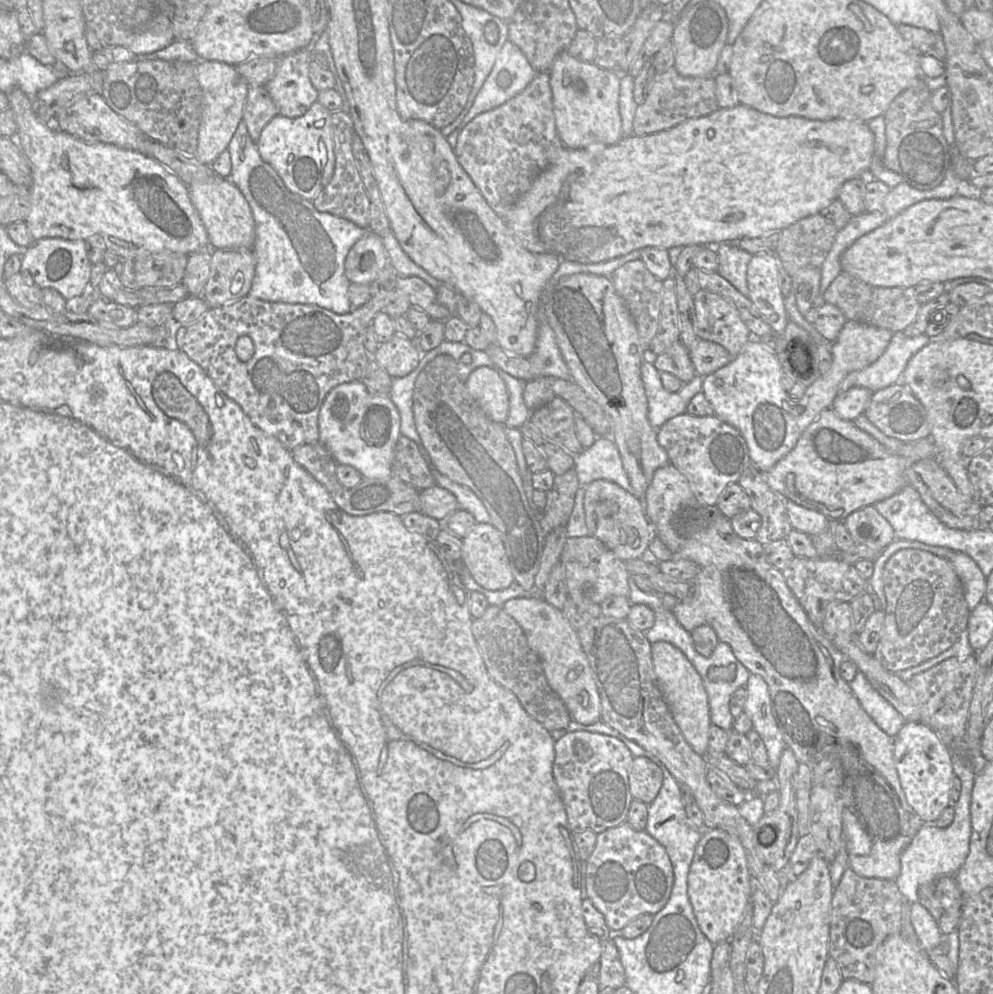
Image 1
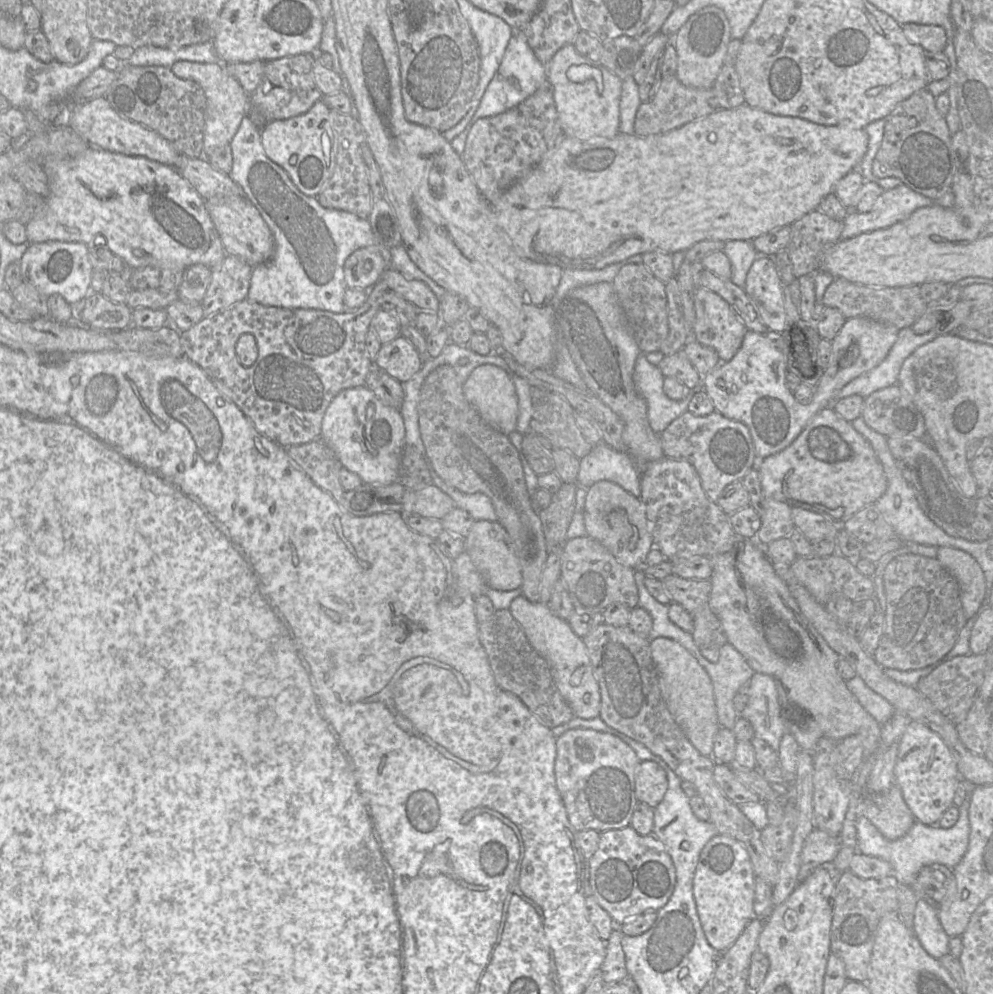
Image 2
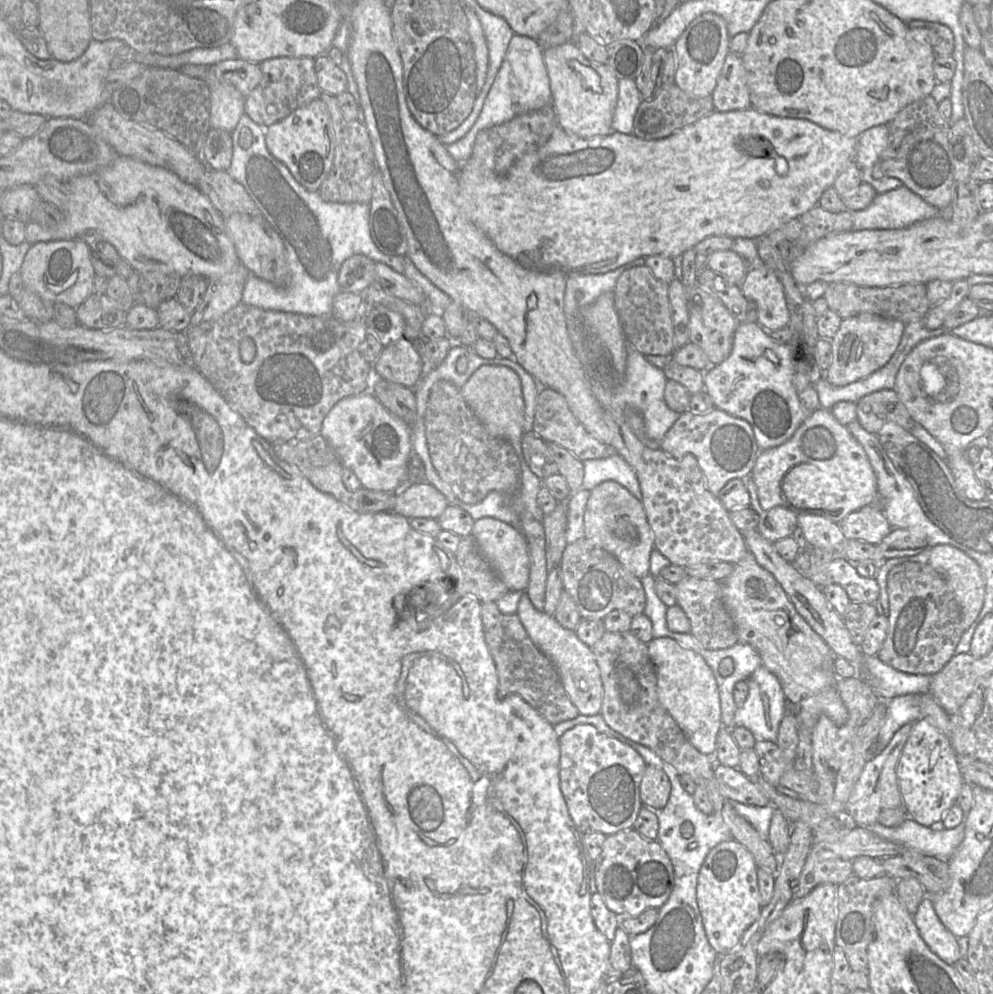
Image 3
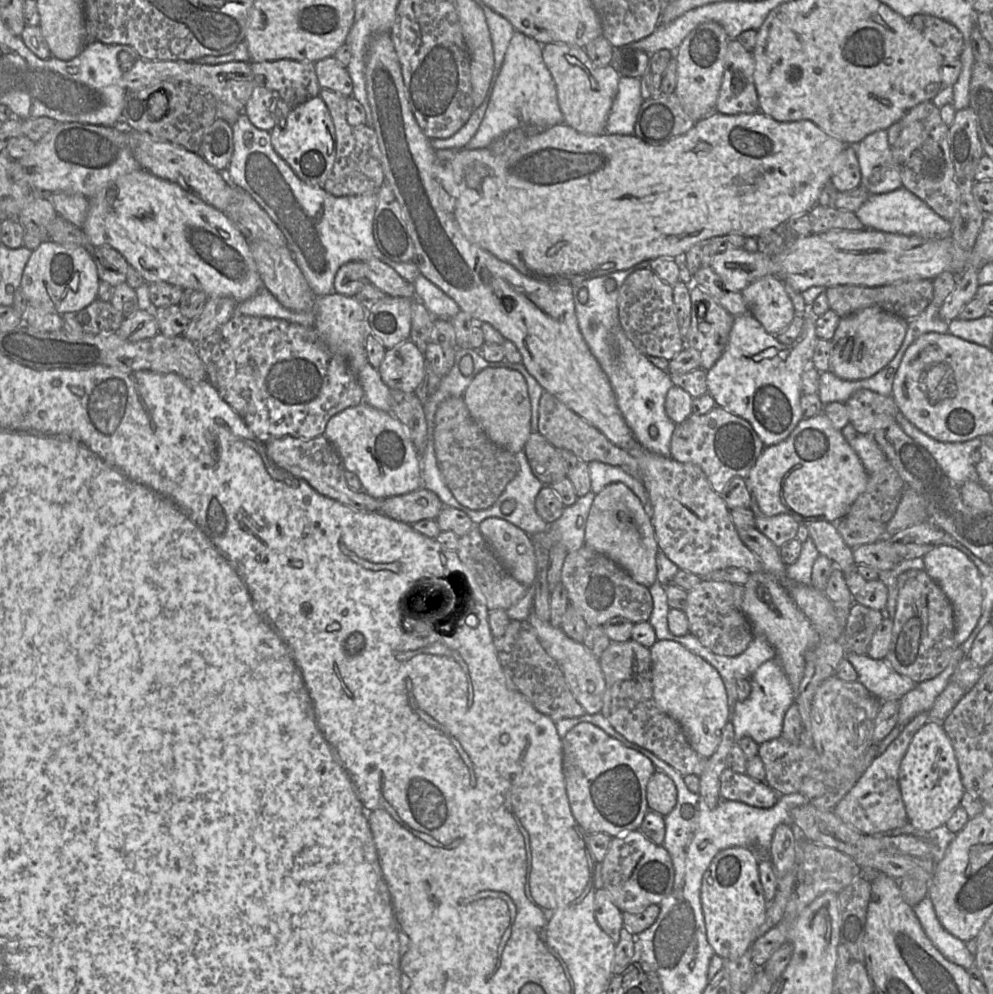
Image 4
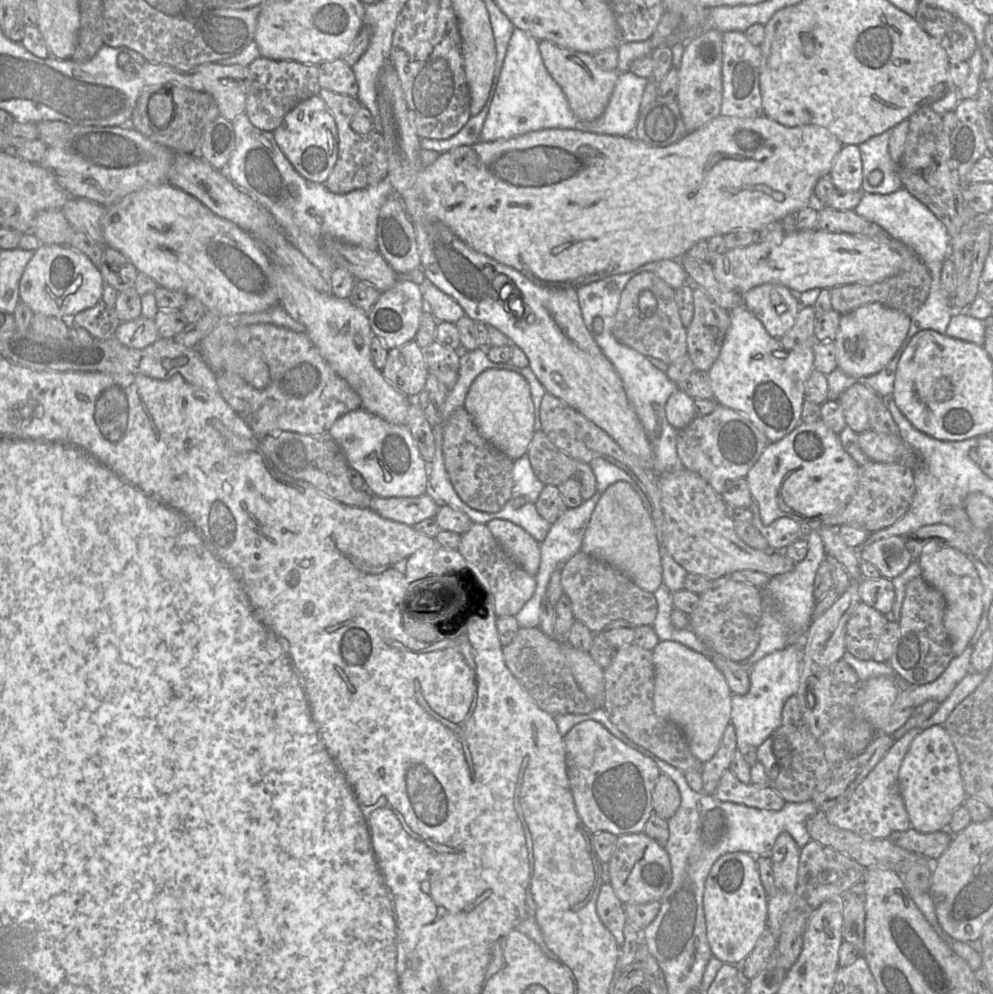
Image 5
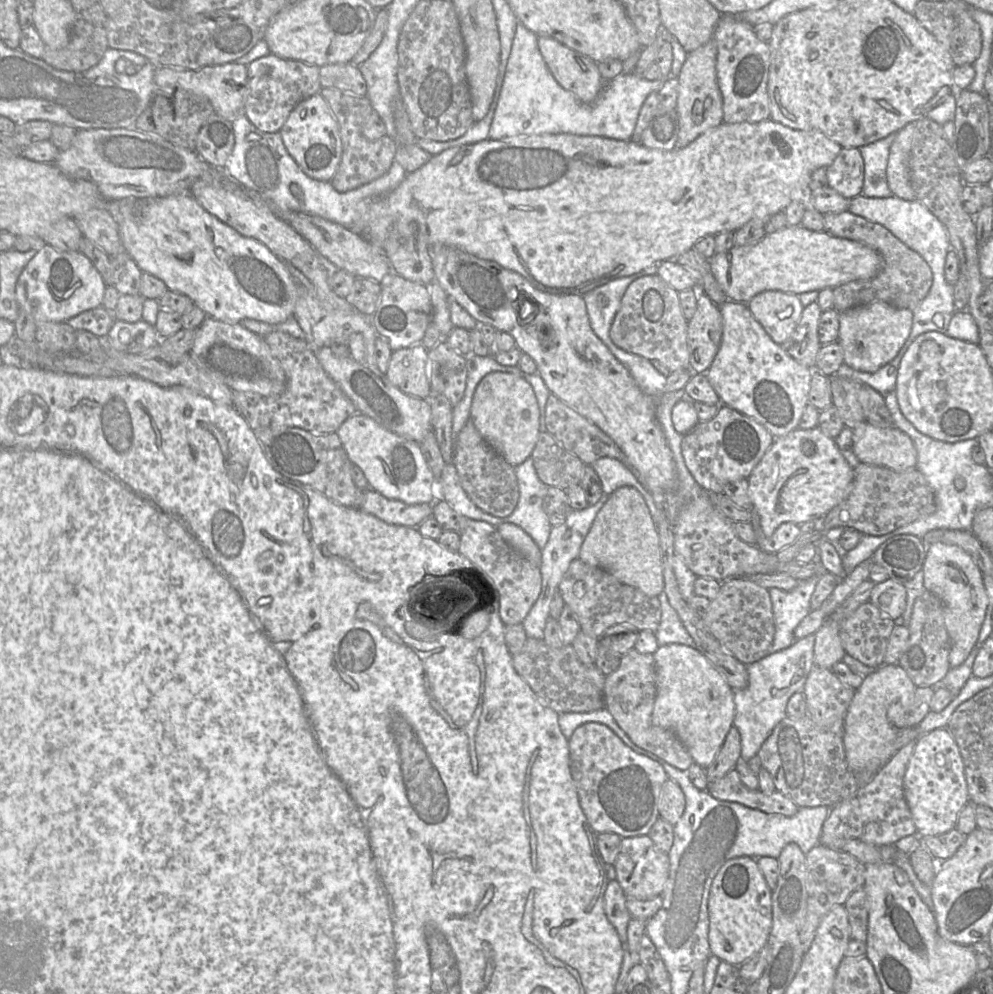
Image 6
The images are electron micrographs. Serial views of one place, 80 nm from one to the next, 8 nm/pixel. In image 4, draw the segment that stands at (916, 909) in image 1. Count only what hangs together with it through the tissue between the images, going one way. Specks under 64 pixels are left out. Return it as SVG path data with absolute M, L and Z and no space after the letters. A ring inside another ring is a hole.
M928 896L915 905L913 910L927 937L948 961L965 969L974 965L975 955L969 952L964 941L944 929Z

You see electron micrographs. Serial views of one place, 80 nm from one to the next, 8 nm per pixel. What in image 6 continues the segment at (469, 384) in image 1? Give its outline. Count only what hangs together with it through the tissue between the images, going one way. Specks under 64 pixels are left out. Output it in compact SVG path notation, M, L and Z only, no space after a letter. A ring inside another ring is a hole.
M501 371L485 375L473 395L470 418L483 439L513 467L531 457L540 433L540 410L532 386L521 376Z

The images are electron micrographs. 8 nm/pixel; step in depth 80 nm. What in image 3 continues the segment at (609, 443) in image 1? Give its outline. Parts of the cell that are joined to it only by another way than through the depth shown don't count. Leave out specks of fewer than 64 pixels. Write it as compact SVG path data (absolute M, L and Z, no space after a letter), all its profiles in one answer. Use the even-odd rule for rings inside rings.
M619 455L583 461L584 478L582 489L591 491L605 481L614 481L625 487L642 502L642 492L634 469Z

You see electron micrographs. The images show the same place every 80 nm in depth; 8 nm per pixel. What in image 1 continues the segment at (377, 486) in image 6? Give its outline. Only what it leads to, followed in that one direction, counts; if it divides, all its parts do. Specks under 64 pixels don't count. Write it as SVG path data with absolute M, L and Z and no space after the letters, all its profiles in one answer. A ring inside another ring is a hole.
M360 380L338 385L321 406L318 427L318 441L338 465L351 466L367 479L387 479L393 475L394 452L401 433L400 415L389 395L375 394Z

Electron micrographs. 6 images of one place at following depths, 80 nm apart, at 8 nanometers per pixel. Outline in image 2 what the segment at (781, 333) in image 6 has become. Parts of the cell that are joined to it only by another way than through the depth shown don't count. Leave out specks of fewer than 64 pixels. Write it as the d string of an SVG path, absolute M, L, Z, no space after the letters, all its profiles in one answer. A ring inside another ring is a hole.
M759 255L754 260L744 291L756 304L767 329L782 333L786 327L783 285L773 257Z

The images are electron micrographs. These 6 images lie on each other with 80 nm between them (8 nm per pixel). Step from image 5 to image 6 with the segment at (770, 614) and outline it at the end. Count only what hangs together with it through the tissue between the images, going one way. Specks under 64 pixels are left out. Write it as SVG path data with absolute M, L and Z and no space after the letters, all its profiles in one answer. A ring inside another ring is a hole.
M819 577L799 581L799 584L790 591L776 587L768 590L775 622L775 635L770 653L785 649L794 643L795 629L811 612L810 601Z

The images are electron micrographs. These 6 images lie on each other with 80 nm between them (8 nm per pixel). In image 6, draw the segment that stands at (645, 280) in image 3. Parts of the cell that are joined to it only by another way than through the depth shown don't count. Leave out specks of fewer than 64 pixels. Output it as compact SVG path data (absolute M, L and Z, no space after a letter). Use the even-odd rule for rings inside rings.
M655 274L637 278L627 287L609 335L621 349L648 360L656 359L674 372L690 369L687 331L688 321L681 309L679 292Z

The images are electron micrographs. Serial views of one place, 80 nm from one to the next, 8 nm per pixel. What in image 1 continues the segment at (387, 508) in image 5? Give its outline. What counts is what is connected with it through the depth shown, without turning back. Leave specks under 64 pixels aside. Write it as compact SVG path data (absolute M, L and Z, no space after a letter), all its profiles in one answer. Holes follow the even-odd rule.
M437 484L419 491L419 501L420 512L440 522L444 522L450 514L459 509L456 497Z

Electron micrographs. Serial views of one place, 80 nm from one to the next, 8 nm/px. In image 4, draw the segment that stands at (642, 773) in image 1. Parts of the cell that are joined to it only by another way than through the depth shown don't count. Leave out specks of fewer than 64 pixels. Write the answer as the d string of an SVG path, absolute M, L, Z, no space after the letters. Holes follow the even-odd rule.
M656 770L648 781L646 798L649 810L665 817L676 806L676 786L664 772Z

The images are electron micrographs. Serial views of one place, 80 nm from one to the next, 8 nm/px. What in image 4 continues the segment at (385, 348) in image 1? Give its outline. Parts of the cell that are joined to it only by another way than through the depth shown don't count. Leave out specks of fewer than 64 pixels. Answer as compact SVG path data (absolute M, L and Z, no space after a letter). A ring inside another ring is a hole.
M408 339L386 349L377 370L382 381L391 390L414 393L423 381L425 365L422 348Z

